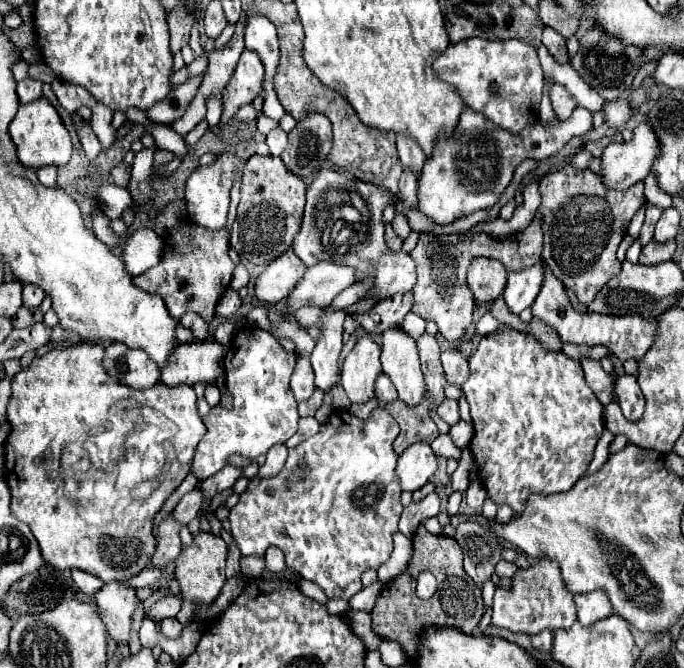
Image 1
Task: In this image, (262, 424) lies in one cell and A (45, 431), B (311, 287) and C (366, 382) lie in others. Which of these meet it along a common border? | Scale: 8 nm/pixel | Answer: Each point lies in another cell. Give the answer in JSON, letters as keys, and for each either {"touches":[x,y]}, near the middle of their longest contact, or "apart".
{"A":{"touches":[198,443]},"B":"apart","C":"apart"}

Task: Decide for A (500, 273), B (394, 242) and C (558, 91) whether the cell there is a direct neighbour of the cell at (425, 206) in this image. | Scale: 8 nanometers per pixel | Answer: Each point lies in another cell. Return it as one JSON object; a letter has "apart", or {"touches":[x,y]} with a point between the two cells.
{"A":"apart","B":"apart","C":{"touches":[570,117]}}

